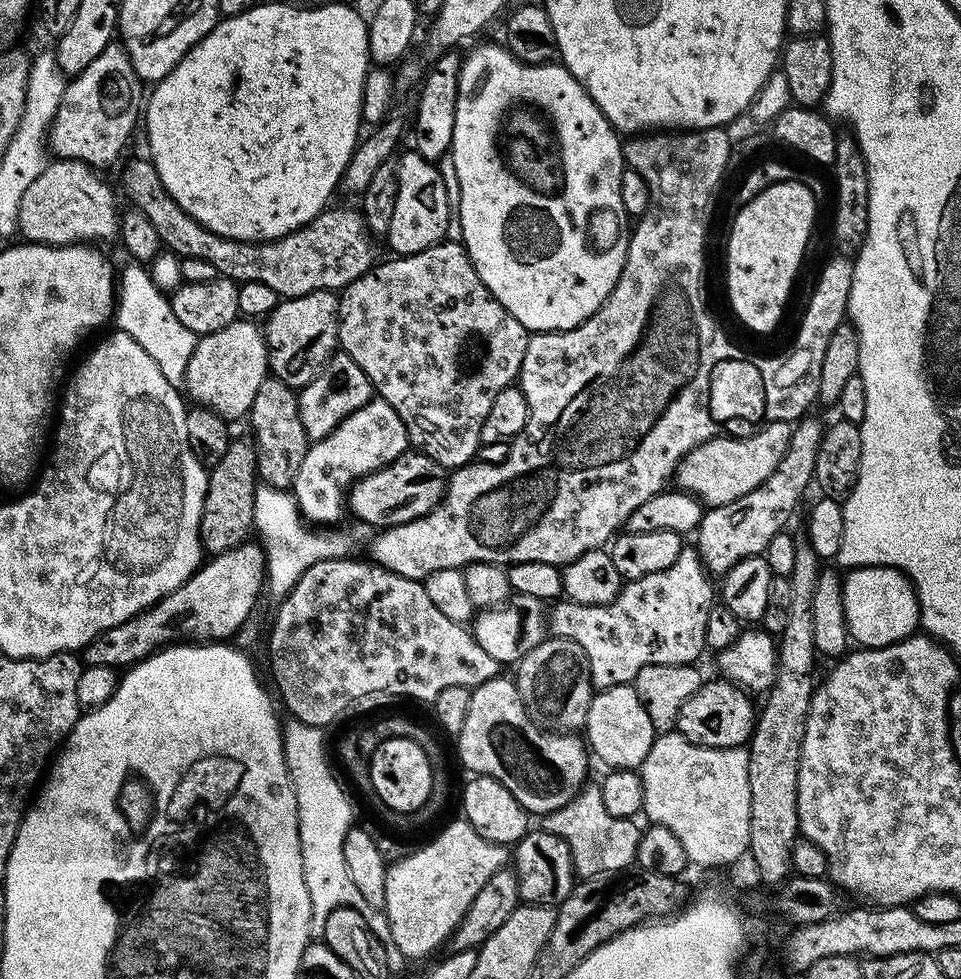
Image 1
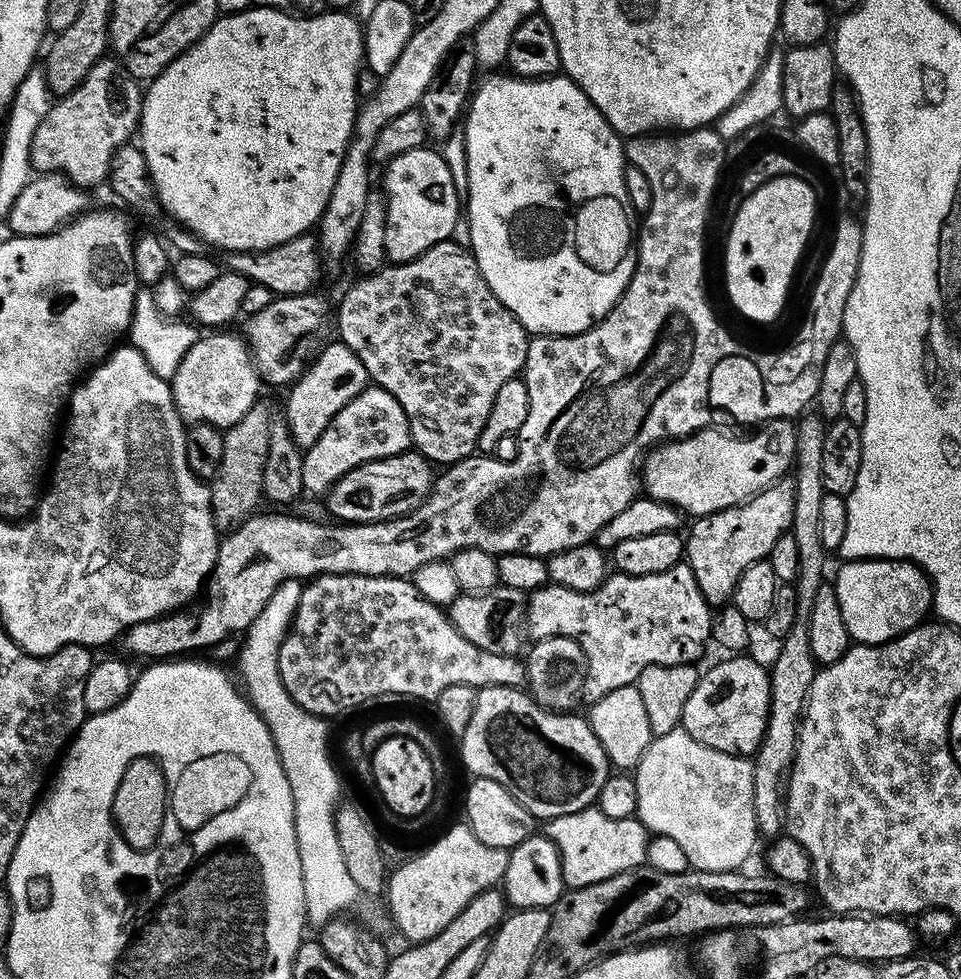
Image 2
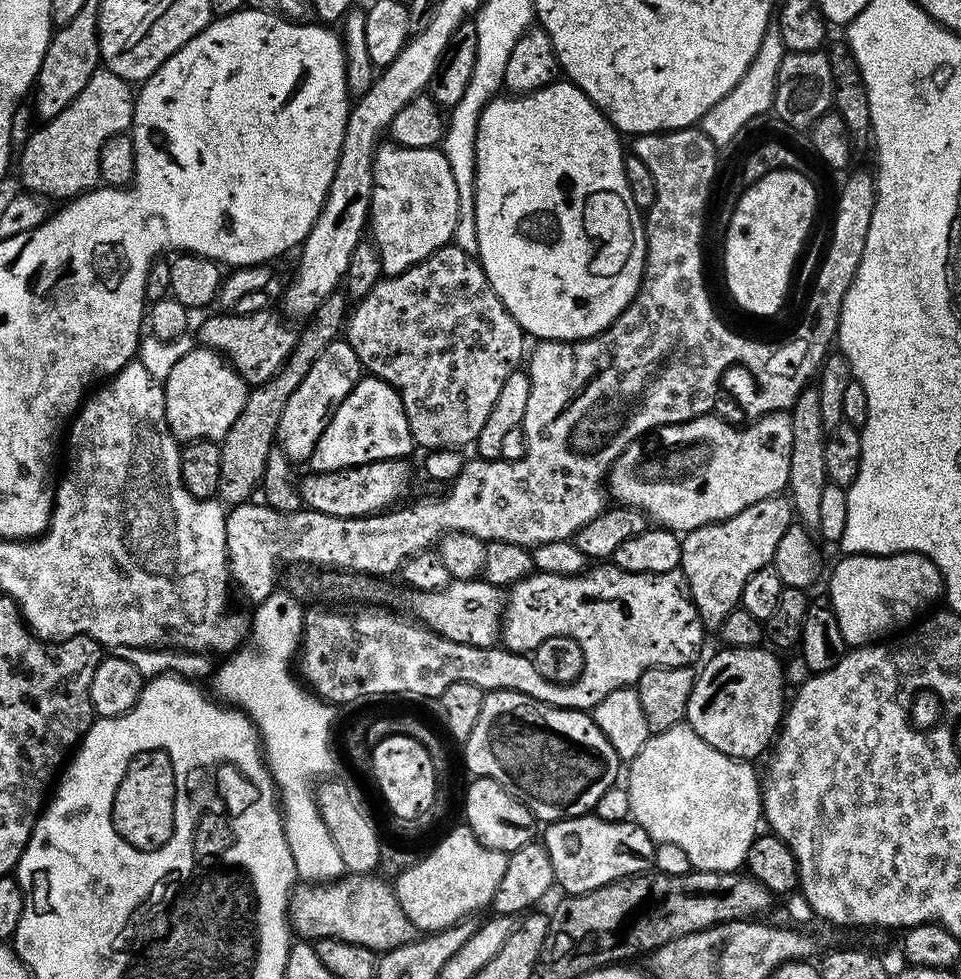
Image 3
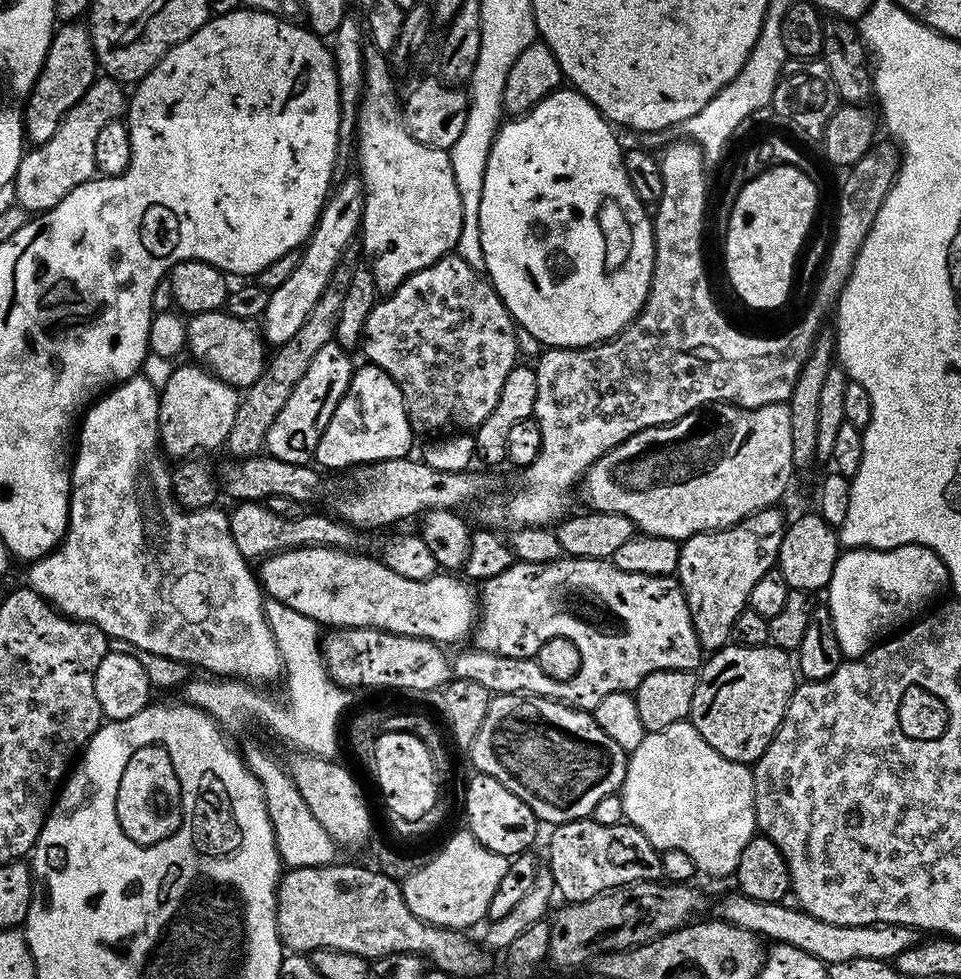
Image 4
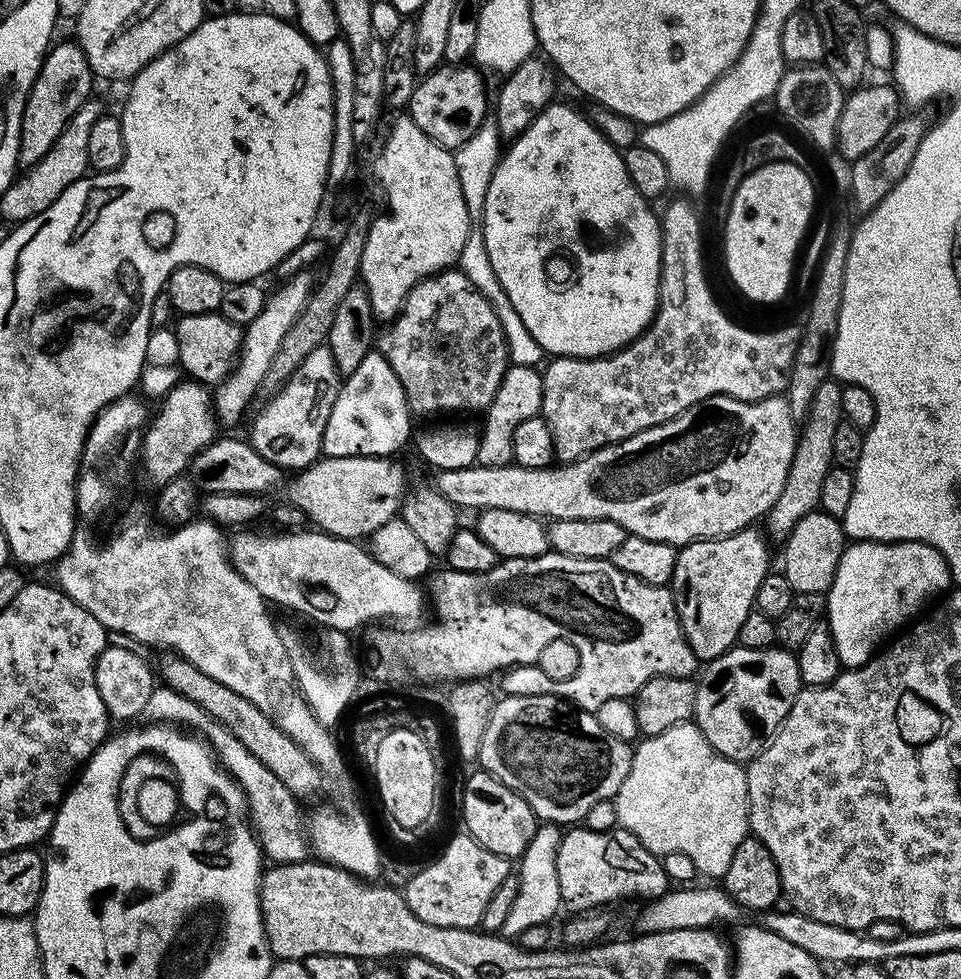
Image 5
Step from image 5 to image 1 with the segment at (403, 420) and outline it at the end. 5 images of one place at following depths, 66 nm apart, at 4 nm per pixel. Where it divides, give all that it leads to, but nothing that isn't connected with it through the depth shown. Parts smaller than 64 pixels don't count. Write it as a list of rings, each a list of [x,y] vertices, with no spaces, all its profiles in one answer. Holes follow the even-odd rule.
[[[373,398],[366,406],[354,410],[354,414],[347,416],[326,438],[309,443],[306,458],[302,458],[302,466],[298,466],[298,478],[294,478],[290,491],[297,500],[303,519],[308,522],[317,520],[320,523],[317,525],[320,526],[335,525],[341,519],[339,516],[345,515],[348,489],[366,474],[394,462],[403,452],[409,451],[409,448],[406,426],[402,418],[398,418],[394,406],[390,406],[385,400]]]

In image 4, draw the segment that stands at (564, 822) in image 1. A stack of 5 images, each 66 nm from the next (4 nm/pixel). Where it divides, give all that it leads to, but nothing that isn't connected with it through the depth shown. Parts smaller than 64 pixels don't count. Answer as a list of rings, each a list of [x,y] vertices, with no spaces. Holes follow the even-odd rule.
[[[585,818],[555,825],[551,832],[552,837],[548,840],[546,868],[552,874],[555,891],[559,895],[561,892],[565,901],[594,898],[600,892],[607,892],[609,888],[621,888],[623,884],[630,884],[637,880],[659,881],[661,879],[661,853],[633,824],[621,822],[614,826],[602,826],[596,820]]]

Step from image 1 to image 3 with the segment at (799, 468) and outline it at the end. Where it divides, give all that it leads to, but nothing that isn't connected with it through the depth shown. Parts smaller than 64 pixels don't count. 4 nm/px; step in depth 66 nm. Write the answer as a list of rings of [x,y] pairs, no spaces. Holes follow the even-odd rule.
[[[781,494],[762,498],[754,506],[746,506],[738,514],[692,532],[683,533],[680,545],[680,571],[684,573],[694,606],[705,629],[718,630],[726,622],[726,614],[740,607],[742,590],[758,570],[769,567],[778,550],[778,542],[794,523],[791,499]]]

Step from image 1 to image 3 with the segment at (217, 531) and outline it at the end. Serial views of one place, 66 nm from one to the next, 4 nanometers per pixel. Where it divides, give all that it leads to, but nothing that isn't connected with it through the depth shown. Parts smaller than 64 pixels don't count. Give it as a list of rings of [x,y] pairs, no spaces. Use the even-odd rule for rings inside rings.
[[[337,290],[329,294],[315,313],[309,316],[304,325],[299,329],[296,345],[286,358],[284,365],[278,370],[273,380],[264,384],[255,385],[246,398],[246,406],[242,406],[242,414],[234,421],[234,426],[226,430],[224,439],[219,441],[221,450],[221,478],[219,499],[225,505],[235,506],[246,504],[253,499],[252,491],[261,487],[266,462],[272,457],[276,444],[276,431],[278,422],[282,418],[282,410],[286,410],[286,402],[290,402],[290,394],[302,386],[302,378],[310,374],[310,366],[318,362],[322,350],[330,346],[330,342],[341,339],[346,328],[346,321],[350,311],[350,300],[343,291]]]

